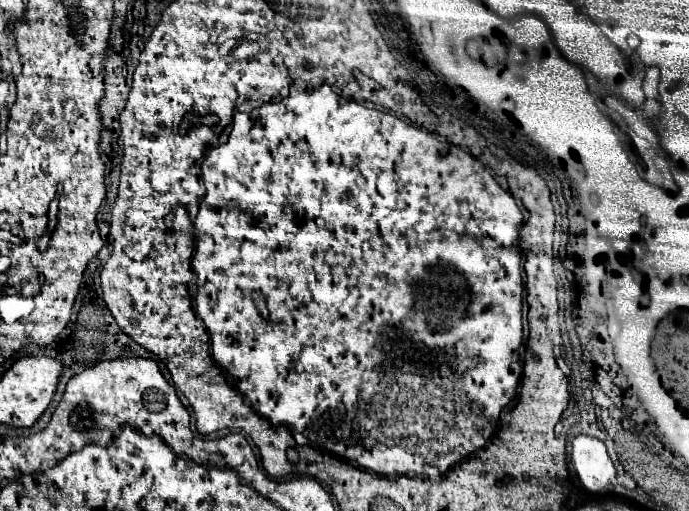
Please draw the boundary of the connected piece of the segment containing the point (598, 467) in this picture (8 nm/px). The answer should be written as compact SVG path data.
M575 434L573 440L571 440L571 464L573 464L573 470L577 472L581 484L589 490L589 492L605 492L609 490L609 482L615 480L615 466L607 454L607 448L605 444L595 438L595 436L589 436L589 434Z

